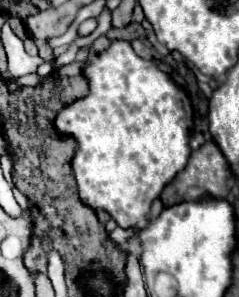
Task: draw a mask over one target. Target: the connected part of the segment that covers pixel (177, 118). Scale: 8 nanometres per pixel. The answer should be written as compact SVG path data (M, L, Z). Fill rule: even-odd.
M118 40L118 42L112 42L110 48L106 52L102 52L100 56L96 56L94 52L90 52L90 60L88 60L88 66L84 70L84 76L88 78L90 82L90 96L82 98L82 100L76 100L72 106L66 106L58 116L56 116L56 130L64 136L72 136L76 138L78 142L78 152L72 160L72 168L74 168L74 174L76 174L76 182L78 182L78 190L80 190L80 198L84 204L92 206L94 211L105 211L124 228L136 228L136 230L142 230L144 226L148 226L148 214L150 214L150 206L152 206L152 200L160 196L160 192L164 190L164 186L186 166L188 162L188 156L190 156L190 146L188 146L188 140L190 140L190 134L193 134L194 126L194 110L190 98L184 88L180 88L166 72L162 72L158 68L156 61L144 60L140 56L134 54L130 42L124 42L124 40Z

